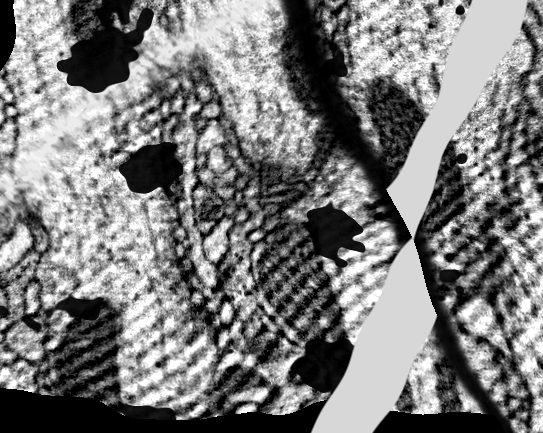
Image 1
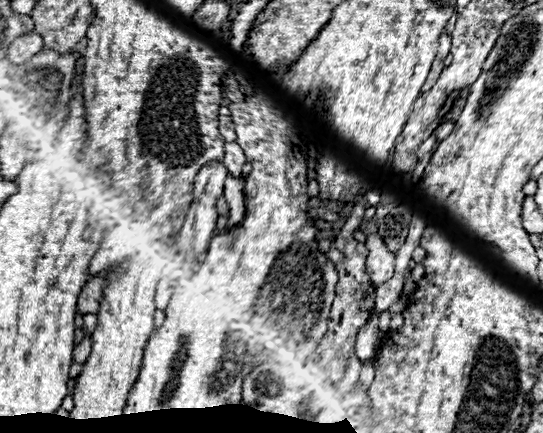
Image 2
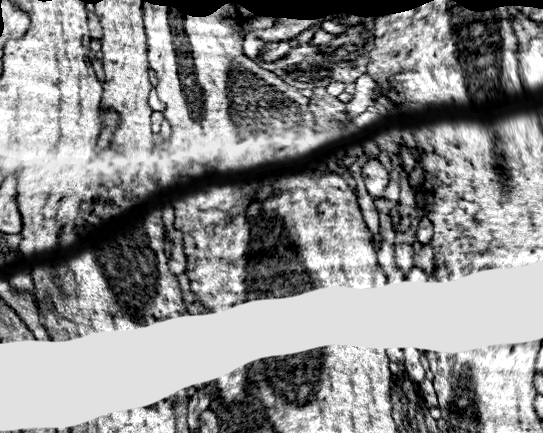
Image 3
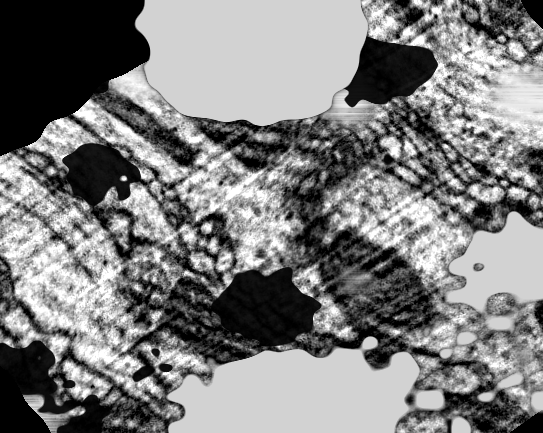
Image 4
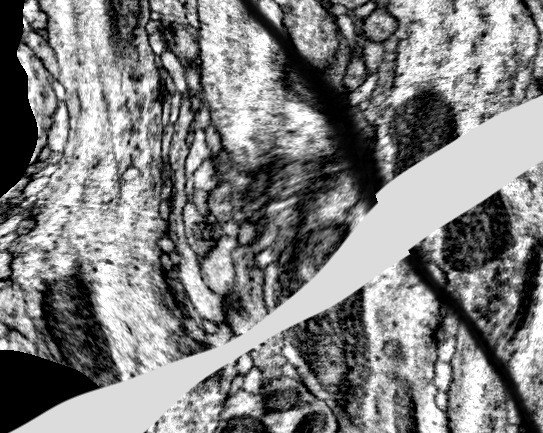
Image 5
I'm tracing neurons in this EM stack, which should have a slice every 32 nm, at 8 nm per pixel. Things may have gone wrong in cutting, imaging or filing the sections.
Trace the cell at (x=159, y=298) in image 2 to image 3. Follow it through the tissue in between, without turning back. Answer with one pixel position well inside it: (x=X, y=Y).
(x=155, y=103)

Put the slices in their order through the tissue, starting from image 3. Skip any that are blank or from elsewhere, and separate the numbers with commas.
3, 4, 5, 1, 2

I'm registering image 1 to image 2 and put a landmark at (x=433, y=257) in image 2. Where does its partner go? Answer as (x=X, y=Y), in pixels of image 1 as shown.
(x=167, y=237)

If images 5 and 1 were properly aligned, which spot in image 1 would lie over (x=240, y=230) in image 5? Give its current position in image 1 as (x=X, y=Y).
(x=238, y=212)

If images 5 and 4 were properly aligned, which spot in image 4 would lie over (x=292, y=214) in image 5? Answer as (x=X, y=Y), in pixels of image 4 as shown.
(x=309, y=147)

